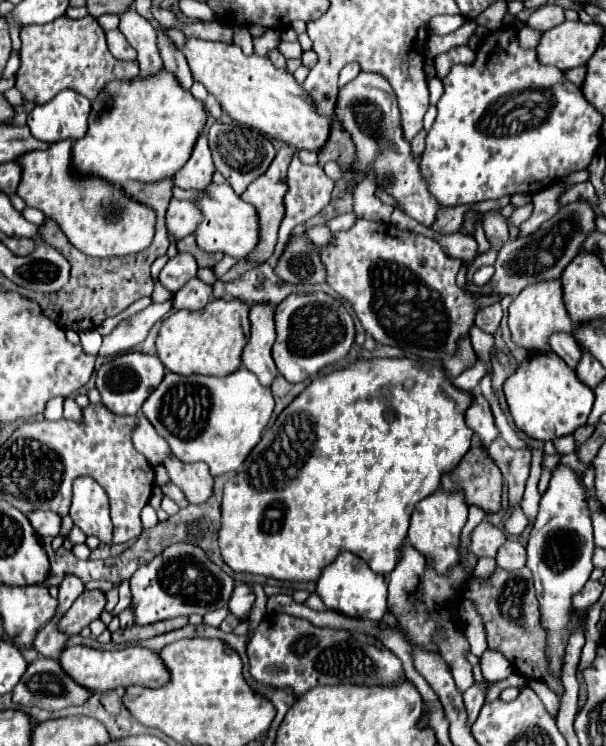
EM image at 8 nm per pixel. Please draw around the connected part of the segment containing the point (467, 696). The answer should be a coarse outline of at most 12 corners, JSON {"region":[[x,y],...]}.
{"region":[[488,681],[474,683],[464,693],[470,725],[486,701]]}

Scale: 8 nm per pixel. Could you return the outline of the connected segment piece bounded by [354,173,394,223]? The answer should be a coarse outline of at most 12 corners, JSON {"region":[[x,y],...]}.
{"region":[[368,173],[354,191],[356,217],[390,223],[394,207],[374,197],[376,177]]}

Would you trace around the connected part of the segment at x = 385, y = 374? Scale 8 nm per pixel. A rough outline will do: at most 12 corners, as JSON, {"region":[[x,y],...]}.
{"region":[[440,367],[316,377],[226,479],[236,573],[390,575],[470,449]]}

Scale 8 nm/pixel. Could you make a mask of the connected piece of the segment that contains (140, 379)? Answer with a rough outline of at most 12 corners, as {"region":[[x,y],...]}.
{"region":[[124,353],[96,371],[114,415],[138,415],[164,379],[158,355]]}

